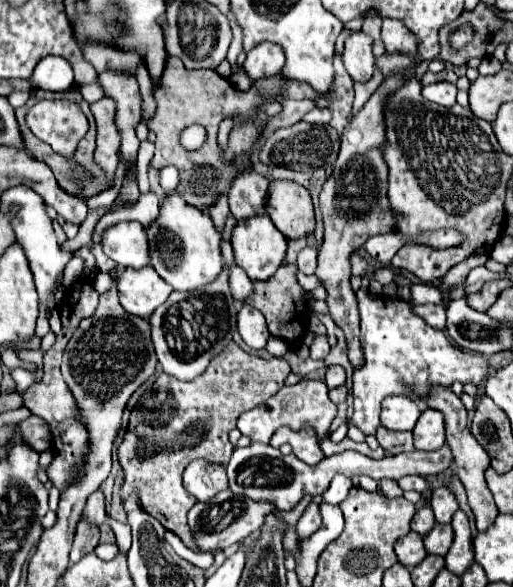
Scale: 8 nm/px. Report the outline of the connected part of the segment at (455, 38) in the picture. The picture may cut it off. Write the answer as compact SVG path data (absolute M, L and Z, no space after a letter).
M465 24L463 28L459 28L459 30L451 36L451 44L453 44L453 48L463 48L471 38L473 38L473 30L471 30L469 24Z

